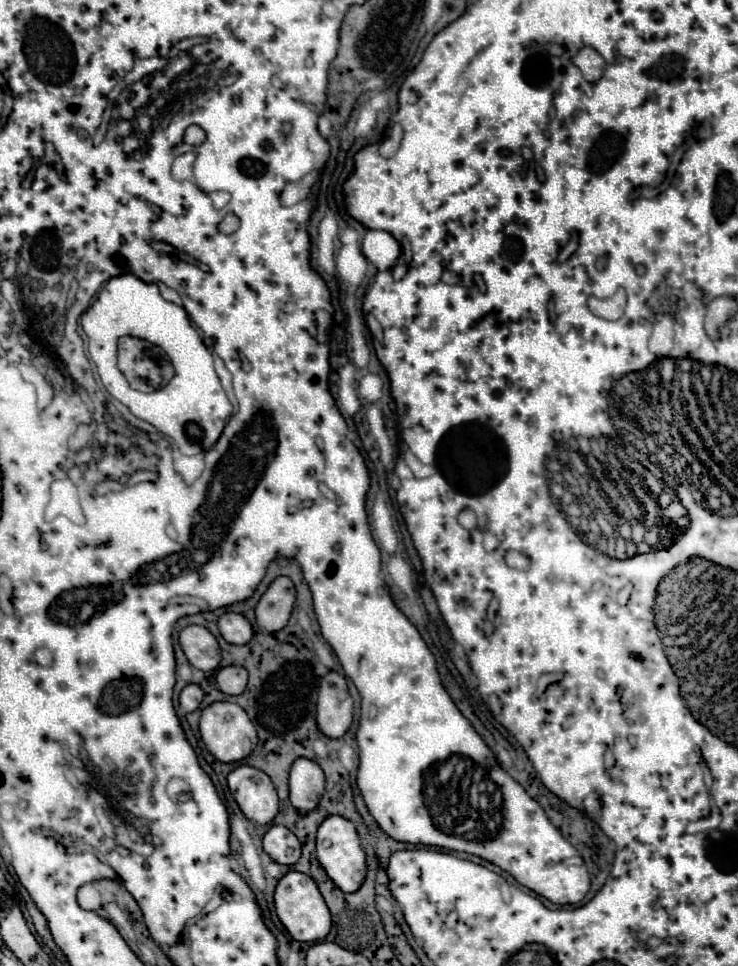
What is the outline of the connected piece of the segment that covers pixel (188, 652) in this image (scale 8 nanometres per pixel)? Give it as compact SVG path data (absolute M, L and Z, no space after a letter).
M187 626L179 634L181 648L187 660L205 672L217 670L221 662L221 648L217 638L205 626Z

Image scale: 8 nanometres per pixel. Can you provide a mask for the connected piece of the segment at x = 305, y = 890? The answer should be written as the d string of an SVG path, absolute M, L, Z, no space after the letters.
M297 870L287 872L275 890L275 910L283 926L289 930L289 934L299 942L315 942L325 940L325 936L331 930L331 914L329 908L315 884L315 880L307 874L301 874Z

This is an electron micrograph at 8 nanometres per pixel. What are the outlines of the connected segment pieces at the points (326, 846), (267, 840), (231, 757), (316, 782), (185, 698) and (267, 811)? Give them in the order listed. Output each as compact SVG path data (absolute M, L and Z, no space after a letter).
M327 816L323 820L323 824L319 826L317 832L317 858L321 862L321 866L325 868L327 876L343 890L343 892L355 892L359 890L359 886L363 884L365 872L367 872L367 864L365 864L365 850L359 842L359 834L353 826L351 820L343 818L343 816Z
M271 826L263 836L263 850L279 864L293 866L301 858L301 842L285 826Z
M215 702L215 704L207 706L201 714L199 732L201 732L201 738L207 746L207 750L221 762L239 762L239 760L247 758L257 744L255 726L247 718L245 710L233 702Z
M297 758L289 776L289 800L301 812L311 812L325 792L325 774L317 762Z
M187 684L187 686L183 688L181 696L179 696L179 704L181 704L181 708L183 708L185 712L193 712L193 710L199 708L203 696L205 696L205 692L201 690L201 686L197 686L197 684Z
M241 764L229 774L227 782L235 802L249 820L269 824L277 816L279 798L267 774L253 766Z

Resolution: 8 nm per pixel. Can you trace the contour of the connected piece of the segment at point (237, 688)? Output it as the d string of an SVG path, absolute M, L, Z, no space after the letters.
M243 666L221 668L215 676L215 684L225 694L241 694L247 688L247 670Z

